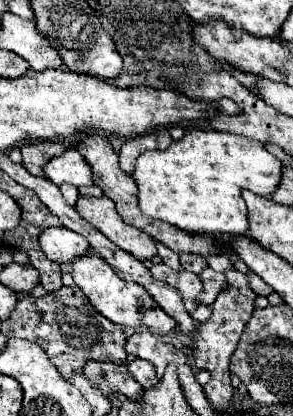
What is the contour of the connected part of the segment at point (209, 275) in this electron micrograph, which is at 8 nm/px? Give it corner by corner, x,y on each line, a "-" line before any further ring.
208,266
206,270
200,272
200,280
202,280
202,286
204,286
204,288
202,288
202,292
200,292
196,304
214,304
218,292
226,286
224,274
222,274
222,272
216,272
216,270
212,270
212,268

